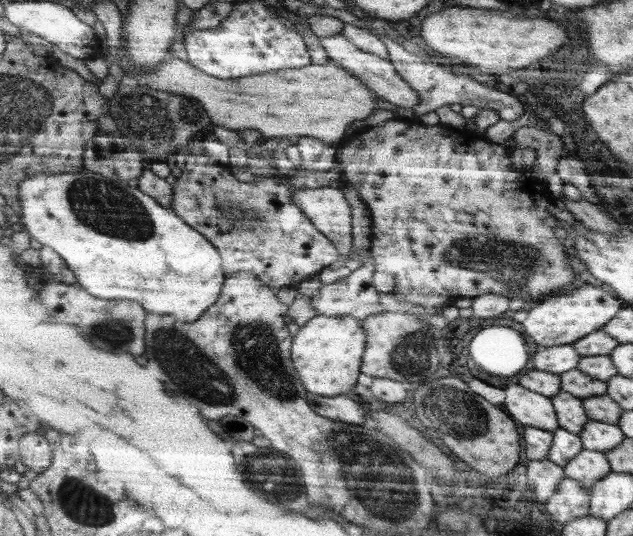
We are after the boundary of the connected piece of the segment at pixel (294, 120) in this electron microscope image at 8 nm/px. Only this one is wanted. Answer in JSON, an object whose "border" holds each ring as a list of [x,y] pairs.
{"border":[[[173,54],[161,65],[145,71],[123,66],[118,61],[122,59],[118,57],[115,62],[126,71],[126,77],[135,79],[139,86],[196,99],[206,109],[212,123],[232,130],[258,129],[266,139],[312,136],[326,144],[341,144],[346,127],[351,123],[362,123],[378,108],[378,97],[360,84],[356,75],[332,61],[224,80],[202,73]]]}

